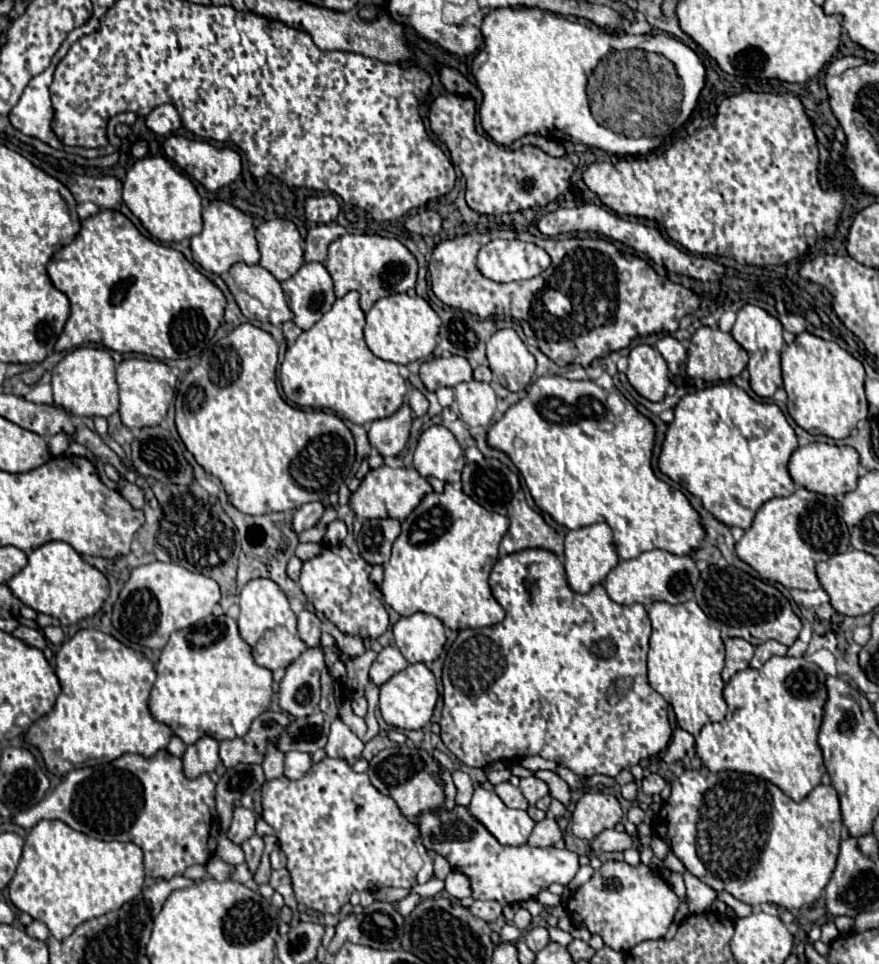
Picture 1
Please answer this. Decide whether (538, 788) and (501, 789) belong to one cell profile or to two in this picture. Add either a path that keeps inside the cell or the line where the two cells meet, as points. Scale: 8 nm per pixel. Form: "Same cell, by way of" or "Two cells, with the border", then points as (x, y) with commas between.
Two cells, with the border (519, 786), (520, 790), (522, 791), (522, 794), (524, 795), (524, 798), (526, 798), (526, 800), (529, 802), (529, 805)

